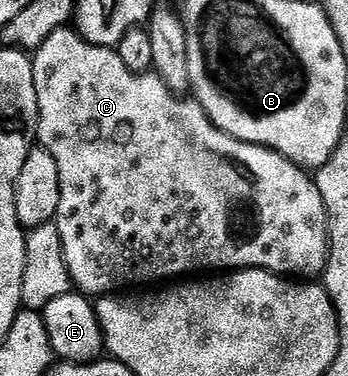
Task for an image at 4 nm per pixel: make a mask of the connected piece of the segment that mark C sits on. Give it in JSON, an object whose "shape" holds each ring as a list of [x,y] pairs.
{"shape":[[[63,28],[52,32],[52,36],[48,36],[48,40],[44,40],[44,44],[40,44],[37,50],[33,51],[32,57],[38,97],[36,142],[41,149],[53,156],[56,168],[60,168],[60,208],[56,225],[60,232],[60,244],[64,248],[64,264],[70,273],[71,283],[81,293],[87,296],[106,296],[111,292],[121,291],[118,289],[125,282],[162,284],[183,276],[194,276],[199,272],[270,270],[273,274],[314,280],[325,270],[330,251],[330,233],[326,223],[324,200],[318,191],[317,181],[301,166],[289,162],[283,154],[277,154],[274,150],[228,136],[220,128],[216,128],[216,124],[212,124],[202,105],[195,102],[193,97],[179,97],[153,72],[132,72],[126,67],[124,60],[120,60],[117,49],[85,42],[77,29]]]}

